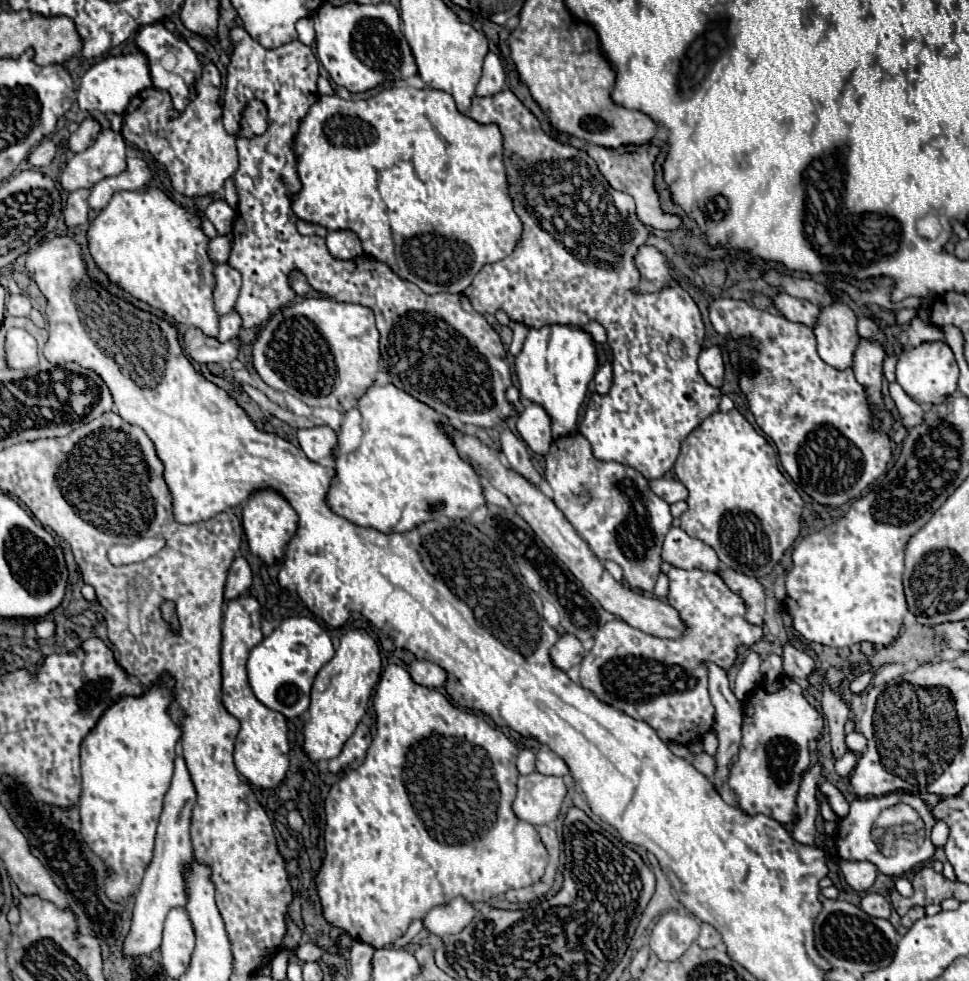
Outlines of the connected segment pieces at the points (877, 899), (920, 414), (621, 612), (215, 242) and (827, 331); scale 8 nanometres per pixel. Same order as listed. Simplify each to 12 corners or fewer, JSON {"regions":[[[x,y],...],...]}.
{"regions":[[[876,893],[862,897],[862,909],[870,917],[890,919],[890,901]],[[898,383],[890,395],[898,407],[902,425],[912,429],[924,421],[924,409]],[[444,425],[458,455],[490,479],[598,603],[654,637],[686,631],[668,603],[604,565],[536,485],[498,449]],[[216,235],[208,243],[212,263],[226,263],[232,235]],[[846,303],[822,307],[818,355],[852,369],[858,317]]]}

